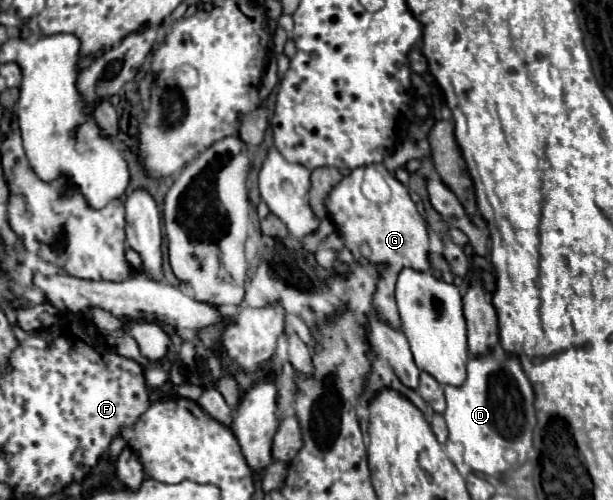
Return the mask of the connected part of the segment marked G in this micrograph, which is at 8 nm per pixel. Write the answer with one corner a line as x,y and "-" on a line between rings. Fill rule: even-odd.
376,163
365,168
363,186
361,168
345,176
325,198
325,208
357,262
373,262
375,266
385,266
385,278
381,278
381,286
377,286
373,294
373,310
381,310
381,318
385,318
389,326
401,328
393,298
393,286
401,266
413,266
413,270
433,270
429,262
429,238
425,232
427,224
417,212
417,206
411,200
407,188
395,180
391,172
385,170
383,163
-
363,244
369,248
369,254
363,252

